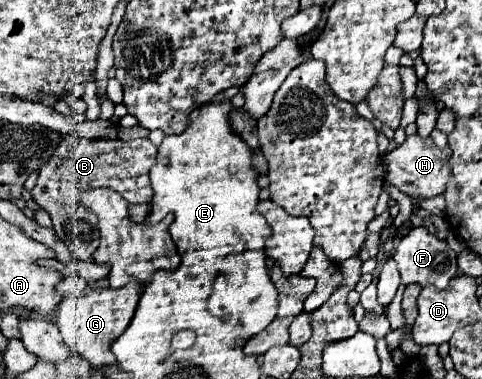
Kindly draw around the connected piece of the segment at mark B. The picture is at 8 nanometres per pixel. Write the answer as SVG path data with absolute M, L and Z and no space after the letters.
M66 135L62 139L62 143L58 145L56 153L40 167L38 181L32 189L32 199L44 211L50 213L56 235L68 245L68 249L74 253L74 257L78 257L82 261L92 261L92 253L98 249L98 239L100 239L100 235L96 235L98 233L96 215L82 205L80 193L94 189L94 187L110 187L110 189L116 189L120 195L128 197L130 203L150 203L152 201L152 189L150 189L148 173L156 161L156 151L158 151L158 147L152 145L150 139L120 141L120 139L82 139L76 135Z

